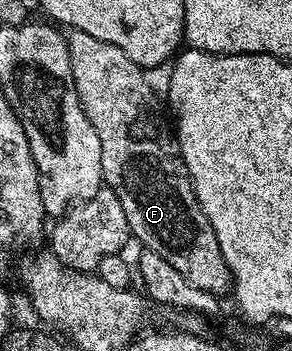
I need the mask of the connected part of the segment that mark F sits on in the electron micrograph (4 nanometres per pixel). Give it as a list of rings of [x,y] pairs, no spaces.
[[[69,28],[66,39],[78,98],[82,102],[86,118],[90,118],[90,126],[94,126],[94,131],[98,134],[98,142],[102,142],[104,184],[115,194],[118,202],[122,202],[129,233],[135,239],[137,236],[147,251],[162,254],[162,258],[166,258],[166,262],[170,262],[170,266],[174,266],[174,270],[178,270],[178,274],[182,274],[186,282],[198,286],[198,290],[212,292],[218,298],[223,297],[223,292],[227,293],[232,287],[232,271],[222,258],[214,226],[210,226],[194,194],[192,179],[180,156],[180,145],[173,129],[160,113],[161,101],[146,84],[144,69],[126,58],[126,54],[118,50],[118,46],[110,46],[110,42],[94,38],[94,34],[82,34],[82,30]]]

